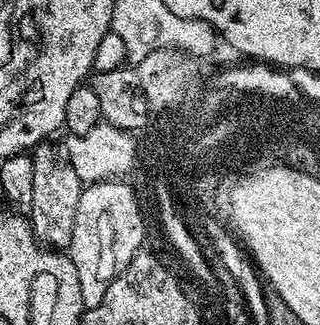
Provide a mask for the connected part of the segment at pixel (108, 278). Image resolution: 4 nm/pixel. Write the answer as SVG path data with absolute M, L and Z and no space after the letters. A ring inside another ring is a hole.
M126 180L91 182L83 189L76 208L76 225L72 227L72 244L68 247L72 264L76 264L76 276L80 276L83 307L95 306L104 300L112 280L143 249L145 238L142 206Z

